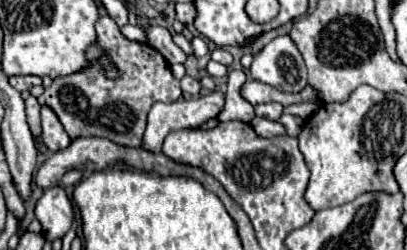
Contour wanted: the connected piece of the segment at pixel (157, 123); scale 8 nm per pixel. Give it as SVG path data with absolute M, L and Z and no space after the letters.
M211 92L195 100L177 100L177 102L157 102L153 104L147 120L147 128L143 134L141 148L151 152L161 152L161 142L171 130L181 130L189 126L201 126L211 118L217 118L223 108L223 94Z

